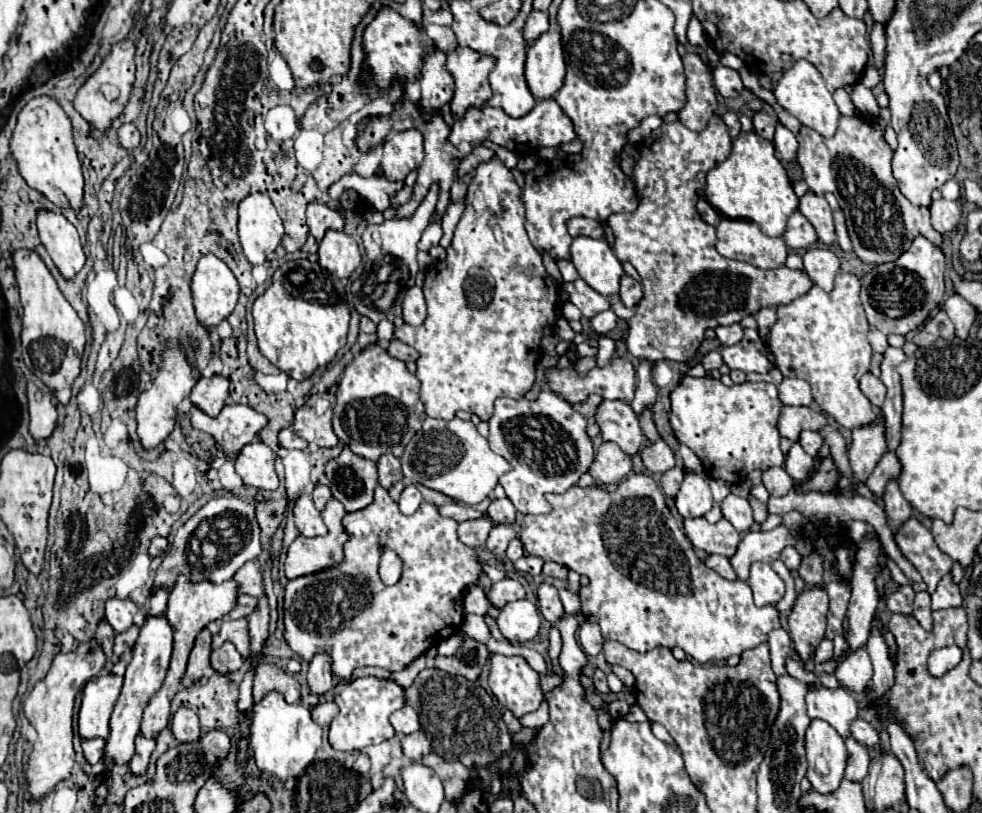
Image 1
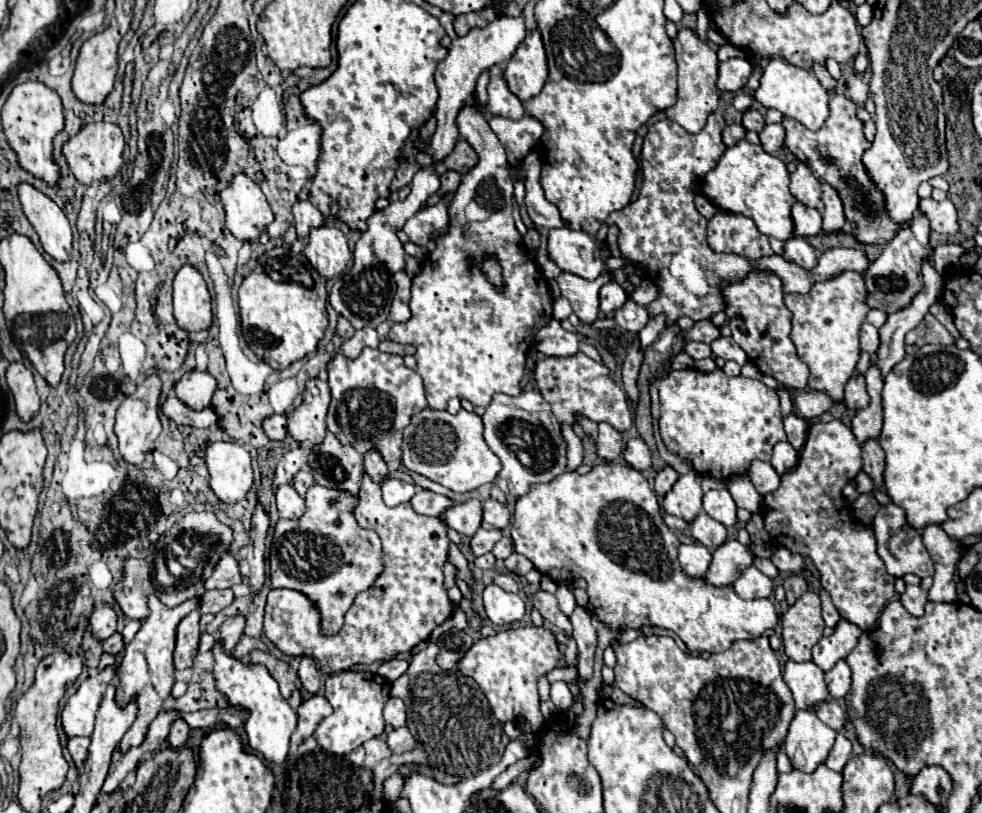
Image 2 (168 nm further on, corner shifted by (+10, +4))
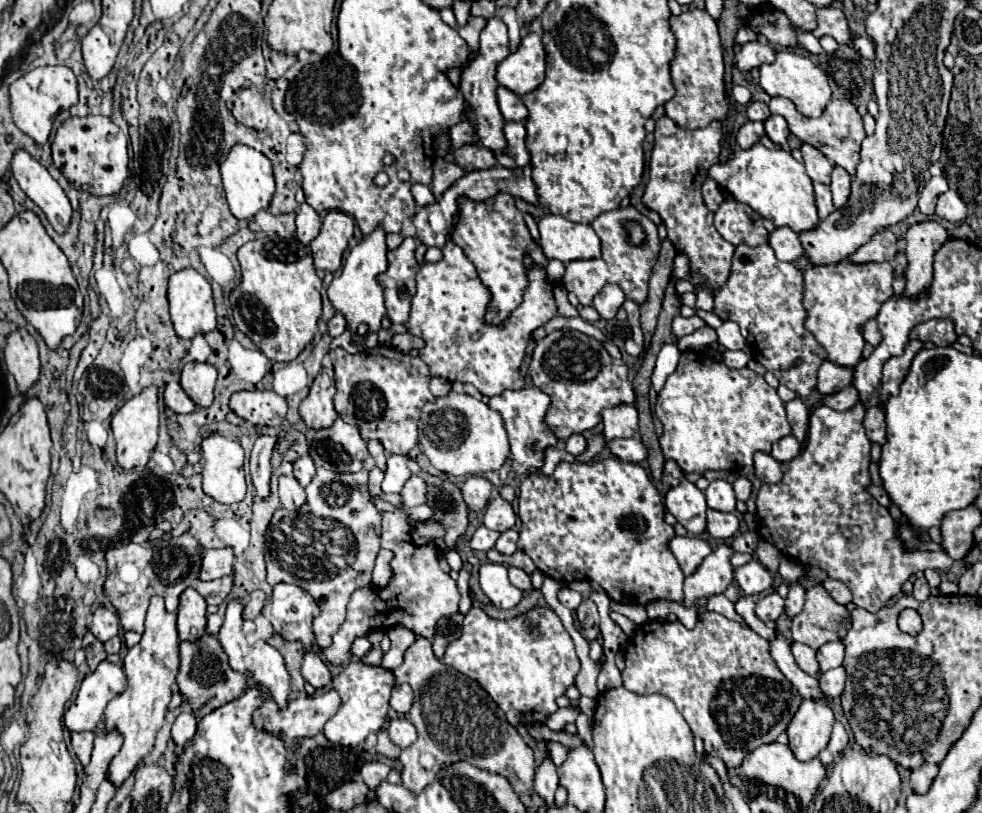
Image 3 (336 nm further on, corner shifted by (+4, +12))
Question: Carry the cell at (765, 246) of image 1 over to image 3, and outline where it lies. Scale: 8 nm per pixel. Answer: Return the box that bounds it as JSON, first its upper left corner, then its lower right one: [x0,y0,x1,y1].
[714,200,768,246]

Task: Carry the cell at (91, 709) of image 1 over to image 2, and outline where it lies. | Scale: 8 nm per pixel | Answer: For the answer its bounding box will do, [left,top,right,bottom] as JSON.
[62,666,116,736]

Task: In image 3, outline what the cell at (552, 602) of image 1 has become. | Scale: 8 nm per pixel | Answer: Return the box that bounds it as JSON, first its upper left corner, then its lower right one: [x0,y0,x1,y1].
[558,588,582,610]

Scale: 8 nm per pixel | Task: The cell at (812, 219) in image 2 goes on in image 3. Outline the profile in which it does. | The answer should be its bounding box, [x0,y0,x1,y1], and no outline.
[814,184,832,220]

